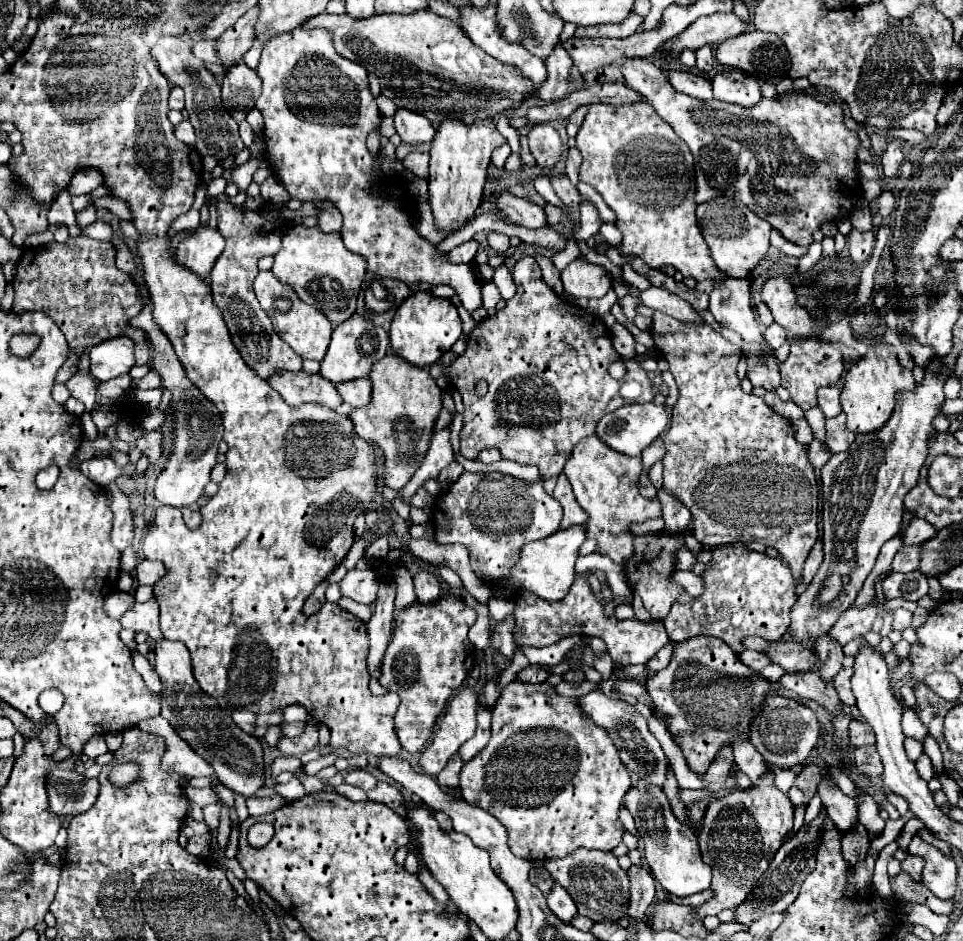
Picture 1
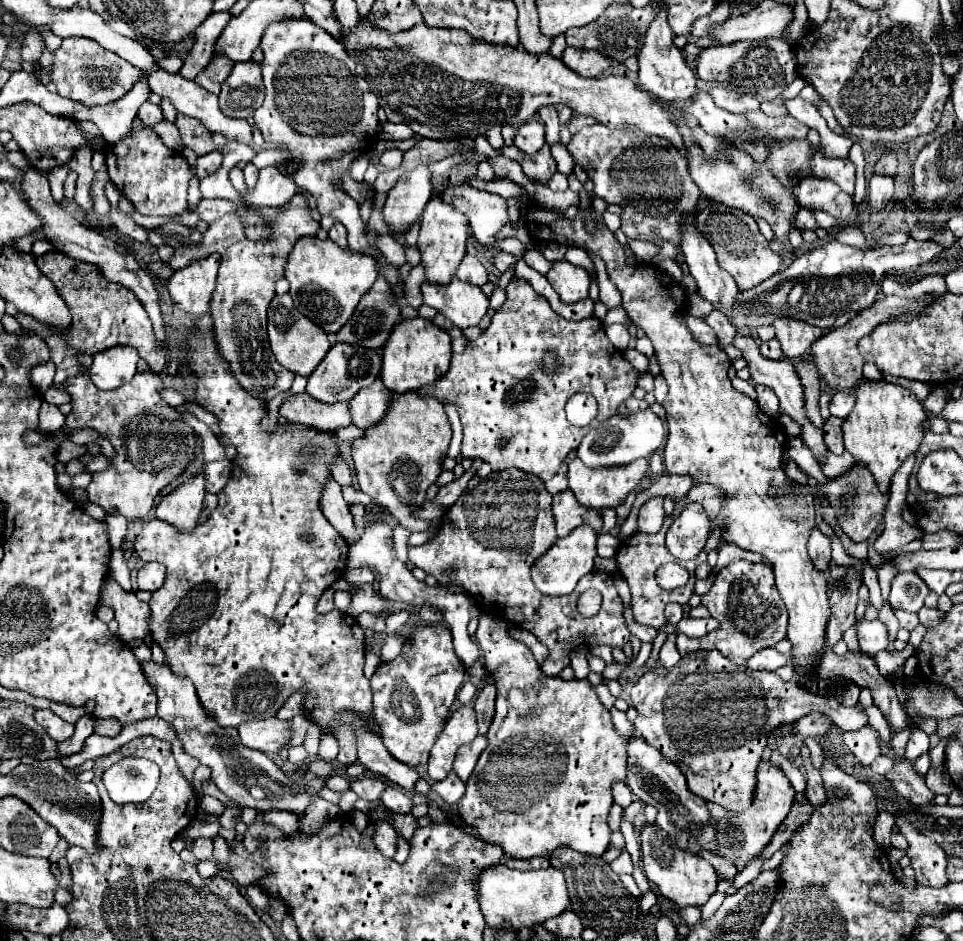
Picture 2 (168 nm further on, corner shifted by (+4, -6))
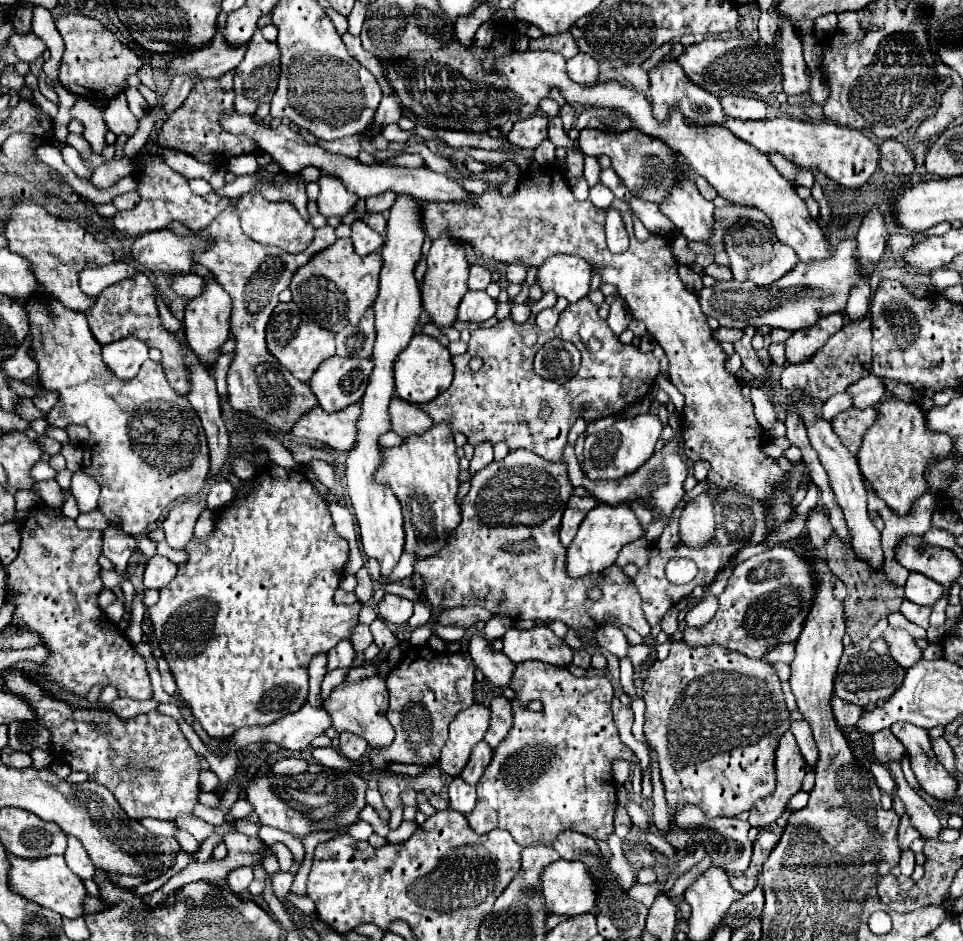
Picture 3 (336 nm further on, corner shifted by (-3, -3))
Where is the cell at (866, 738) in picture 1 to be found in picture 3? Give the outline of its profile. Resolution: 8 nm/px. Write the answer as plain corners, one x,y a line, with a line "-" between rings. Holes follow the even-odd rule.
889,728
871,734
871,744
873,744
873,756
879,764
889,764
889,762
901,762
903,756
907,754
905,746
891,734

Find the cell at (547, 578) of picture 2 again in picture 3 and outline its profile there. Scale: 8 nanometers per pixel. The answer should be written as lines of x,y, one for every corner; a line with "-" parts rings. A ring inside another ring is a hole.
599,504
597,508
593,508
585,516
585,520
579,526
579,532
577,532
575,540
567,548
567,562
565,562
567,574
571,578
583,578
587,574
603,572
605,568
615,564
615,558
617,558
619,550
627,542
633,542
641,536
643,536
643,528
641,528
639,520
635,518
633,510
629,508
629,504
617,504
617,506

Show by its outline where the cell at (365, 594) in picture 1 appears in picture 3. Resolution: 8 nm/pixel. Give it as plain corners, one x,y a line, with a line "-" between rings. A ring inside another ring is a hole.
385,594
379,600
379,608
377,608
379,616
391,624
407,624
407,620
413,614
413,602
403,598
403,596
395,596
395,594

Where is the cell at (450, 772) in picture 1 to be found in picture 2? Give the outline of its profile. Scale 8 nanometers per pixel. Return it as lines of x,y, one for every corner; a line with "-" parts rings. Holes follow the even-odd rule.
450,771
450,775
448,775
444,781
434,783
432,789
434,789
448,805
456,805
456,803
462,799
464,791
466,791
464,783
458,779
458,775
456,775
454,771

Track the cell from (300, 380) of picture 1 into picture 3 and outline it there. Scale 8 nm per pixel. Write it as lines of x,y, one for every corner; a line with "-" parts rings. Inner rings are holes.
361,402
349,404
341,412
325,412
319,404
309,410
291,428
291,434
305,440
319,440
333,450
351,450
357,442
357,420

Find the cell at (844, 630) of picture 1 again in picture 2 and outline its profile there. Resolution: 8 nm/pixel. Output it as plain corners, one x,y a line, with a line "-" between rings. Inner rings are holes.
878,619
873,621
861,620
858,623
858,643
860,643
860,649
868,655
884,651
888,647
886,625

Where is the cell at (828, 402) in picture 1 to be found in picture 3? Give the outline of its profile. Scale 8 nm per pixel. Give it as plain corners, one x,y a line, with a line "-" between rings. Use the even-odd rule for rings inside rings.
865,376
857,382
853,382
847,388
847,394
853,400
853,408
867,408
867,406
875,406
885,398
885,384
879,376

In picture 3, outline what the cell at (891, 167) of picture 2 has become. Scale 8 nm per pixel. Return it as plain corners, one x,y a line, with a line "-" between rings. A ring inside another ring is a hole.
885,140
879,152
881,152
879,166
885,174
911,174
915,170
911,152
899,140

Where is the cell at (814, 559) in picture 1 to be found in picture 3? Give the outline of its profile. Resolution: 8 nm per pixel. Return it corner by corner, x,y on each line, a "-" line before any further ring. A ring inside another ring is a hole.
817,506
817,514
813,514
809,520
807,520
807,526
805,526
805,536
809,536
809,542
815,546
815,548
825,548
829,536
831,536
833,528
829,524
829,518
823,514
823,510

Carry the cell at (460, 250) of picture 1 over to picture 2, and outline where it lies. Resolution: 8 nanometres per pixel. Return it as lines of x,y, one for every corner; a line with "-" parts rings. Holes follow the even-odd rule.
464,255
462,263
456,271
456,277
462,281
468,281
472,285
478,285
478,287
482,287
488,281
488,273
486,273
484,265
472,255

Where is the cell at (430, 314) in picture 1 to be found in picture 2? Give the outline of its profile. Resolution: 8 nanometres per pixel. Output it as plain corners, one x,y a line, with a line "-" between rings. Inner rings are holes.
422,317
402,321
394,325
382,353
382,369
380,379
392,393
408,393
418,391
434,381
438,381
442,375
446,375
450,367
450,335
440,331
432,321
426,321

